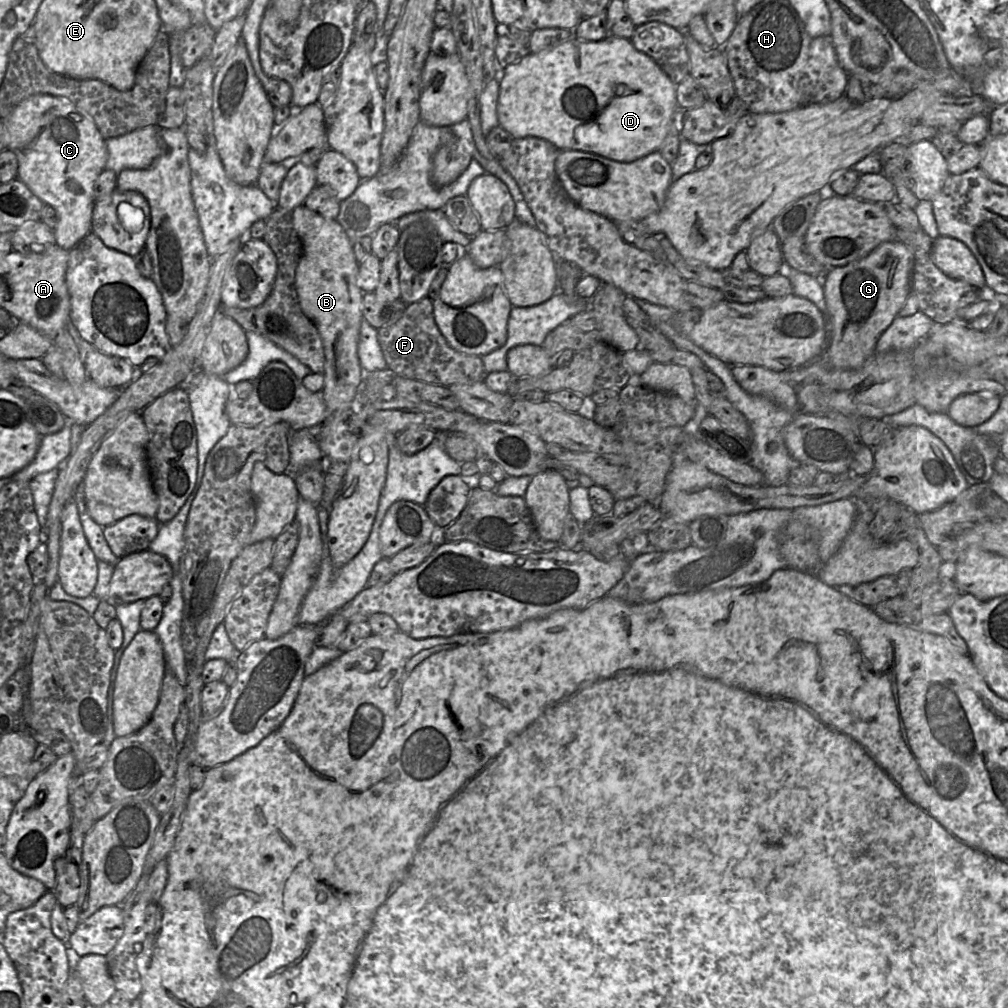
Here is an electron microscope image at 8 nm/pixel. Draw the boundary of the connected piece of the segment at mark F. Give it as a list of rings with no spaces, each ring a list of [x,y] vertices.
[[[425,297],[409,304],[403,316],[394,324],[380,327],[378,339],[382,348],[387,368],[399,376],[449,387],[455,383],[484,381],[486,375],[481,356],[467,355],[454,350],[440,332],[434,318],[433,300]]]

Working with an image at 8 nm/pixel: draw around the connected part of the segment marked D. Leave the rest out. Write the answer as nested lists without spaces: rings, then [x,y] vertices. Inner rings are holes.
[[[573,37],[566,42],[541,52],[530,53],[519,61],[506,66],[497,80],[500,82],[497,103],[499,125],[514,138],[534,136],[551,142],[559,150],[591,152],[620,162],[632,162],[659,150],[670,124],[678,112],[682,111],[676,99],[676,85],[651,57],[639,52],[633,46],[631,40],[625,38],[605,38],[601,41],[589,41]]]

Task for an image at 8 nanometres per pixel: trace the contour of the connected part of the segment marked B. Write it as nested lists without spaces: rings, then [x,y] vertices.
[[[304,204],[292,211],[292,219],[303,245],[296,270],[296,291],[302,311],[315,324],[323,342],[325,372],[322,393],[331,416],[338,409],[350,409],[362,381],[358,344],[364,292],[357,286],[359,262],[353,244],[336,219],[326,218]]]

